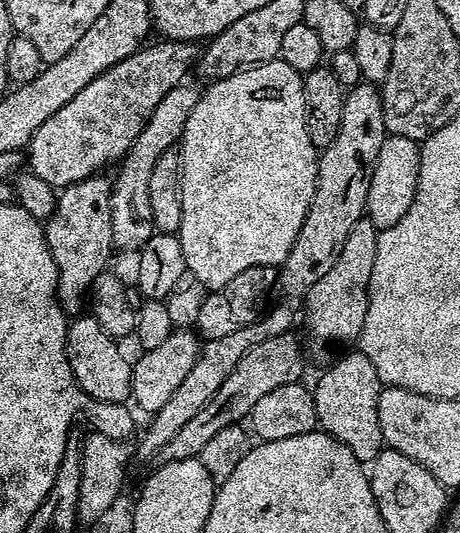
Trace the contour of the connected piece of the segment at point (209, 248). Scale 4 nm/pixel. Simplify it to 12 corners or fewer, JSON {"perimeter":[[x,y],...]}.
{"perimeter":[[303,72],[213,80],[180,140],[186,269],[292,253],[319,148]]}

